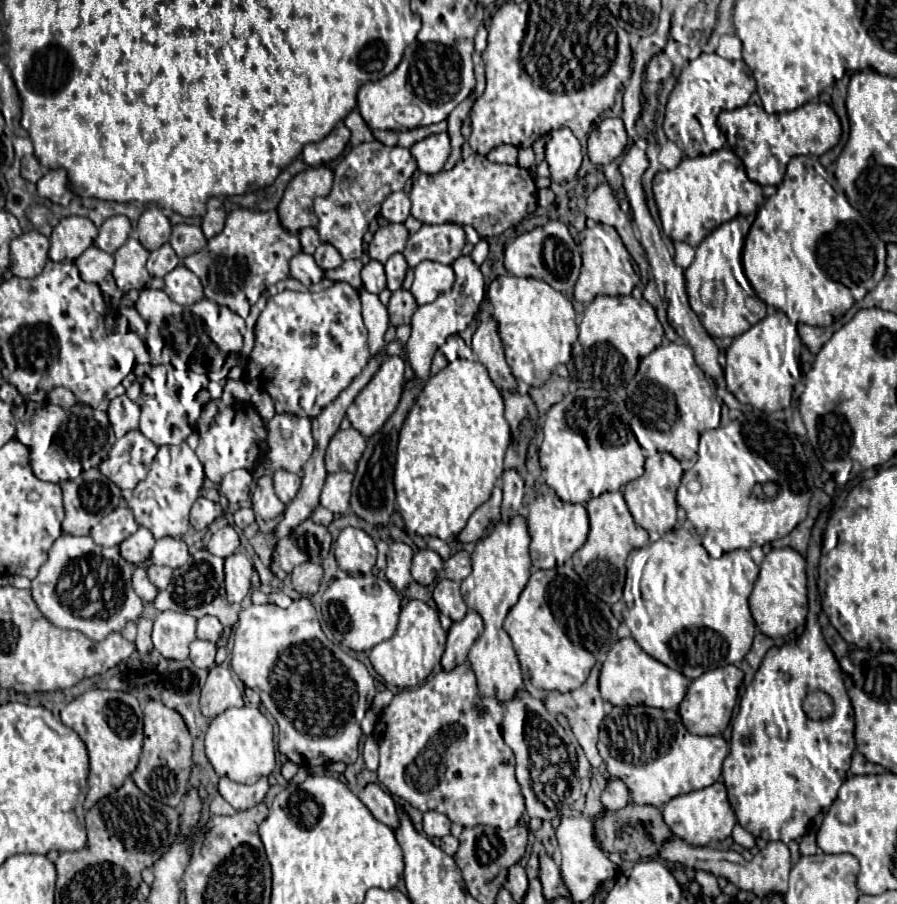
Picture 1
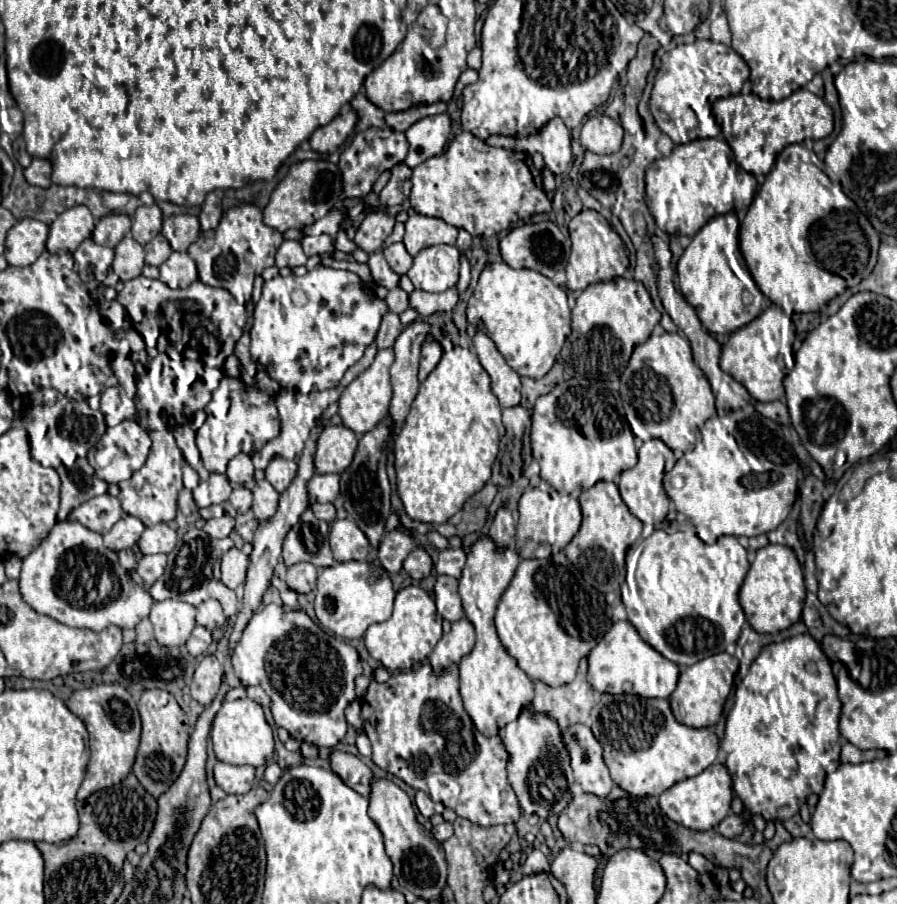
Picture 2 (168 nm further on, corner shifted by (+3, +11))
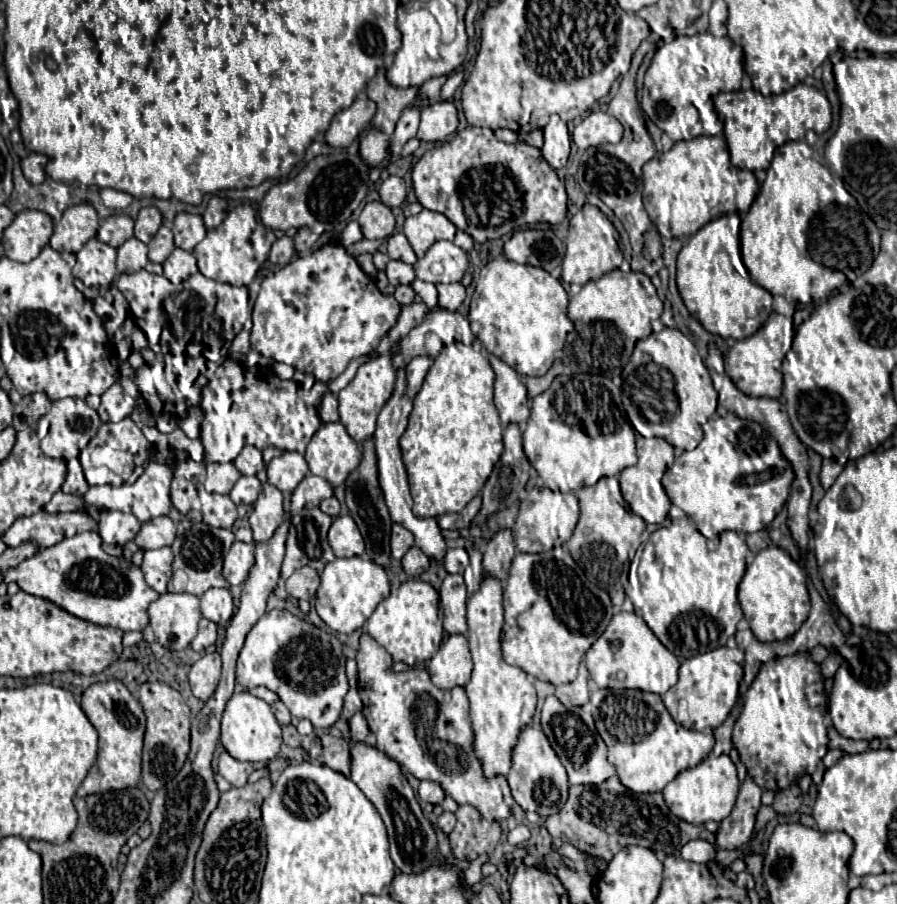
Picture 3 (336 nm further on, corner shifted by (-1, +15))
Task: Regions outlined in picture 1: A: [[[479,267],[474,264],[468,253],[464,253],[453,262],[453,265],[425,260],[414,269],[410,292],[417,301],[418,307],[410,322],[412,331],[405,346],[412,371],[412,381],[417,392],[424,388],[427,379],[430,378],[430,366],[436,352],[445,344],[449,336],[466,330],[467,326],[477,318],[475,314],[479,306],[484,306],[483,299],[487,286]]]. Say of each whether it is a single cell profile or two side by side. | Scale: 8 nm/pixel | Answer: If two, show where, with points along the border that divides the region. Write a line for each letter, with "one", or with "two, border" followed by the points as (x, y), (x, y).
A: two, border (452, 265), (455, 277), (450, 289), (432, 301), (418, 306)

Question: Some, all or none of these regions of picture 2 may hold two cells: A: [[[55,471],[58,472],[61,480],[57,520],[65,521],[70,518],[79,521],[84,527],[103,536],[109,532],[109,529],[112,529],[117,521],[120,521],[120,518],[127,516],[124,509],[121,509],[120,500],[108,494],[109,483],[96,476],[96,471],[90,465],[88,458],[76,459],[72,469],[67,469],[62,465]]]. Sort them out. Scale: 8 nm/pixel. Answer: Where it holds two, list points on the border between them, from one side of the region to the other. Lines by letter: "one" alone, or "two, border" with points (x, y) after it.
A: two, border (107, 492), (93, 496), (77, 505), (69, 513), (69, 517)

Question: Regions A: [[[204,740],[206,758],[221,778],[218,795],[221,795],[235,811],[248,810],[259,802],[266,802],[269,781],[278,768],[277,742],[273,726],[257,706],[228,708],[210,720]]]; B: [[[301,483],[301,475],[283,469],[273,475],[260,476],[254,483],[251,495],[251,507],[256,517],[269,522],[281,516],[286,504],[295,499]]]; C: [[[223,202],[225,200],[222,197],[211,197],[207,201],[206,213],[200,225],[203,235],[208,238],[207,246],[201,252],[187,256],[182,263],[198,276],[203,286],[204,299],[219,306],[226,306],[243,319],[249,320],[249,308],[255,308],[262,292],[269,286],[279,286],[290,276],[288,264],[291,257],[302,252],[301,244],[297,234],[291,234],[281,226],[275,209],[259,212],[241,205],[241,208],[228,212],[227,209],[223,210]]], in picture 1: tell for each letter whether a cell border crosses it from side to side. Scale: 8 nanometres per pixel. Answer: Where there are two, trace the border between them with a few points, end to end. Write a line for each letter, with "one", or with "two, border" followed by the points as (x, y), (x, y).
A: two, border (221, 777), (224, 775), (238, 783), (247, 784), (253, 783), (262, 776), (269, 778)
B: two, border (272, 475), (274, 493), (285, 505)
C: two, border (227, 211), (221, 231), (208, 239)

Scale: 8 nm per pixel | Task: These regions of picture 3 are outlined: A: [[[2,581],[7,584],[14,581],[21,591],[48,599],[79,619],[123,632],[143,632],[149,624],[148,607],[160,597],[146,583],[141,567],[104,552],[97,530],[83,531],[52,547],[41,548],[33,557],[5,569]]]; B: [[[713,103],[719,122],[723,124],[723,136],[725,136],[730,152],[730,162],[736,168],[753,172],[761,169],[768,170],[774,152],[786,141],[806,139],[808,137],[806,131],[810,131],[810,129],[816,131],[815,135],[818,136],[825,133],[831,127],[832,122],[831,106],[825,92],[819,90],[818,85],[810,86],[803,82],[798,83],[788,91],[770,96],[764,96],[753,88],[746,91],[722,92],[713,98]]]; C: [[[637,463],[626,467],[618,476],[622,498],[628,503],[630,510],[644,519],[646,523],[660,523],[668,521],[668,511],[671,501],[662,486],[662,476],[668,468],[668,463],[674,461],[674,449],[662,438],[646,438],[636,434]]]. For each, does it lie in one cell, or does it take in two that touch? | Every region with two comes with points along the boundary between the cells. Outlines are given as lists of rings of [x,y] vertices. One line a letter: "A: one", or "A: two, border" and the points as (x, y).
A: one
B: one
C: one

